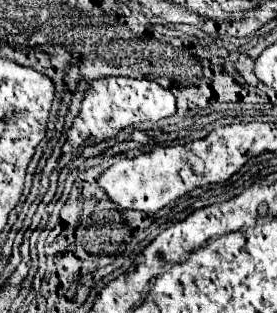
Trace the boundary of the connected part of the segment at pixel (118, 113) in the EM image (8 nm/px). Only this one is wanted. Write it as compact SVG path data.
M101 78L101 80L95 80L91 86L89 86L89 92L85 94L83 98L83 104L81 104L81 112L79 116L73 120L73 126L67 134L67 142L63 146L63 154L59 158L59 168L51 174L51 186L49 186L49 192L44 195L43 200L38 205L36 213L34 214L30 226L35 226L37 229L39 221L41 221L42 215L45 212L49 200L55 196L55 188L57 188L57 178L59 178L59 172L61 168L71 162L75 156L81 154L81 150L89 144L97 144L97 142L103 142L103 140L111 140L115 138L123 128L131 126L131 124L139 124L139 122L145 122L145 120L151 120L151 122L159 122L161 118L167 118L167 116L173 116L175 114L175 96L169 88L163 88L161 84L153 82L153 80L135 80L135 78Z

